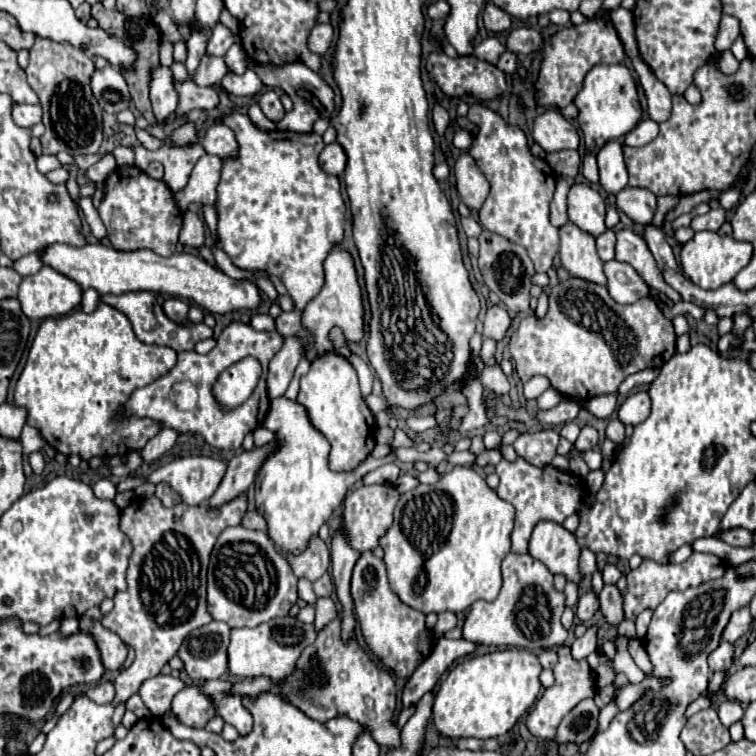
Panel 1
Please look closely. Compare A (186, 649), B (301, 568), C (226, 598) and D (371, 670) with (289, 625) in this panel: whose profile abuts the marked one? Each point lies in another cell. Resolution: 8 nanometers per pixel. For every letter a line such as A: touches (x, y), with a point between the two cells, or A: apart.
A: touches (226, 652)
B: apart
C: touches (260, 623)
D: touches (290, 673)

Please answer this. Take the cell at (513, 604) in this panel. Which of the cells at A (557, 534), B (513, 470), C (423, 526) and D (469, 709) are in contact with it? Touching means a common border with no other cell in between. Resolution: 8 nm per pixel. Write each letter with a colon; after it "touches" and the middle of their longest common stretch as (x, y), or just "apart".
A: touches (541, 563)
B: touches (518, 553)
C: touches (500, 587)
D: touches (520, 647)

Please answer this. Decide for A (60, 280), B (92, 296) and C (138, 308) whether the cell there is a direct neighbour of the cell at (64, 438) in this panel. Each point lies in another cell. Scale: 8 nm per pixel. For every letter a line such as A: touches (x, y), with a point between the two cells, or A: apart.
A: touches (60, 315)
B: touches (90, 311)
C: touches (133, 328)

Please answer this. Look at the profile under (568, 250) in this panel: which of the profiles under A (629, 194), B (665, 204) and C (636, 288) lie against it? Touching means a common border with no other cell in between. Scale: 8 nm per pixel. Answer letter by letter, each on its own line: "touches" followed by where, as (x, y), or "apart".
A: apart
B: apart
C: touches (604, 273)

